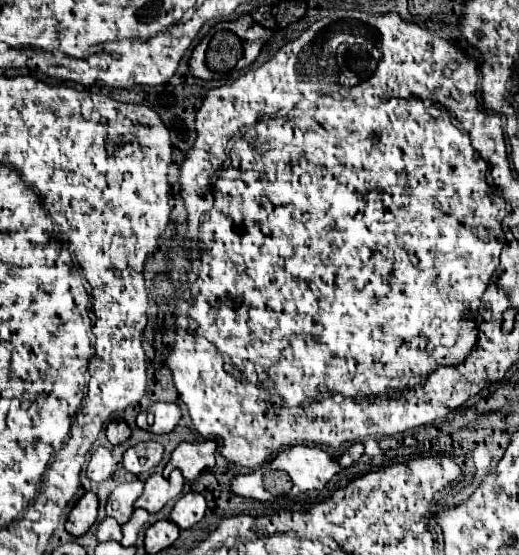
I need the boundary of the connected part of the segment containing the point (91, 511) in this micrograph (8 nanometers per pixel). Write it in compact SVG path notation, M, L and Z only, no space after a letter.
M85 492L83 498L75 504L75 508L71 510L69 518L67 518L67 532L73 536L81 536L85 534L97 520L97 508L99 508L99 500L95 492Z

